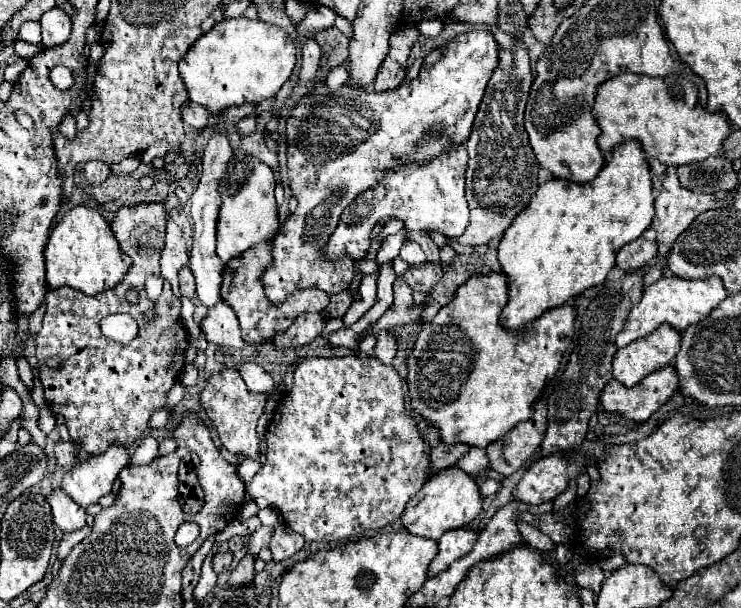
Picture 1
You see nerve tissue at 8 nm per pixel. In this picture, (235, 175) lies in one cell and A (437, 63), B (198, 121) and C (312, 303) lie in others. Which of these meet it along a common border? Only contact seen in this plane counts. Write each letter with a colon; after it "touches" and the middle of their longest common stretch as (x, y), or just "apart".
A: touches (276, 233)
B: apart
C: touches (247, 248)

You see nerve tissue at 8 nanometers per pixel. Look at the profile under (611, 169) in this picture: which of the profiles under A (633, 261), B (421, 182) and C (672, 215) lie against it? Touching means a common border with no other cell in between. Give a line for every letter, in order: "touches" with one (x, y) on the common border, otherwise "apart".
A: touches (623, 246)
B: apart
C: touches (654, 211)

